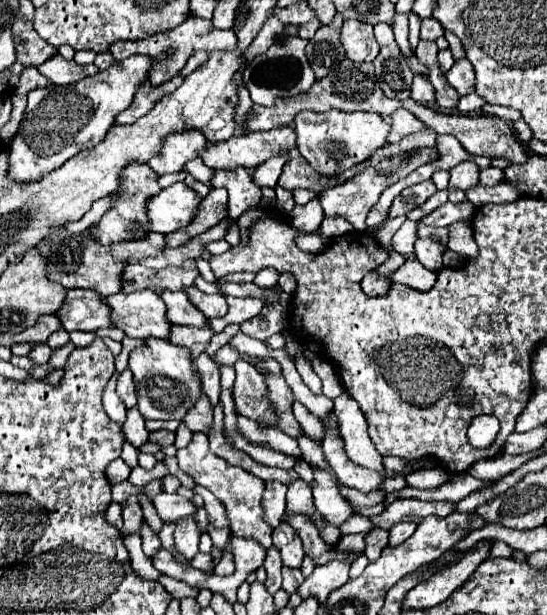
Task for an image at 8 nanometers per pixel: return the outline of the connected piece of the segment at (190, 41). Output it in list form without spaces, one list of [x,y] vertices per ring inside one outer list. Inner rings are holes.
[[[188,16],[178,28],[174,28],[170,32],[160,32],[160,34],[154,34],[154,36],[148,36],[148,38],[138,41],[120,40],[112,44],[109,52],[114,56],[116,61],[126,59],[128,55],[143,54],[150,56],[152,58],[150,84],[152,86],[160,86],[160,84],[172,80],[174,76],[178,76],[182,72],[182,68],[186,66],[188,58],[194,52],[198,52],[202,48],[206,52],[214,52],[214,50],[232,51],[236,47],[236,42],[236,36],[232,29],[219,30],[218,28],[212,28],[212,20]]]

